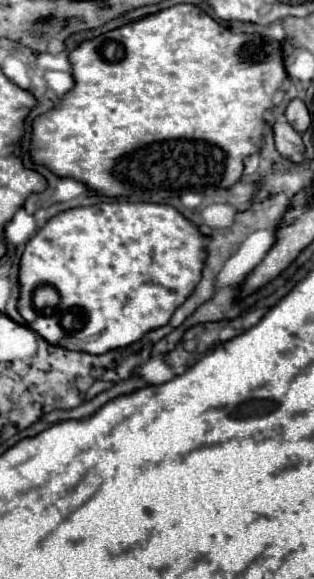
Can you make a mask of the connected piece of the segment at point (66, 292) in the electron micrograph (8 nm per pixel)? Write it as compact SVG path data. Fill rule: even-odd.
M112 201L96 203L90 207L78 207L52 217L28 243L20 261L20 301L18 311L26 319L28 327L44 337L52 345L70 347L86 353L106 353L112 349L128 347L142 339L148 331L164 327L176 307L180 307L194 291L202 277L206 261L204 235L186 219L176 207L160 203ZM36 287L54 287L62 301L54 309L42 311L34 305ZM62 313L74 313L76 317L60 319Z

